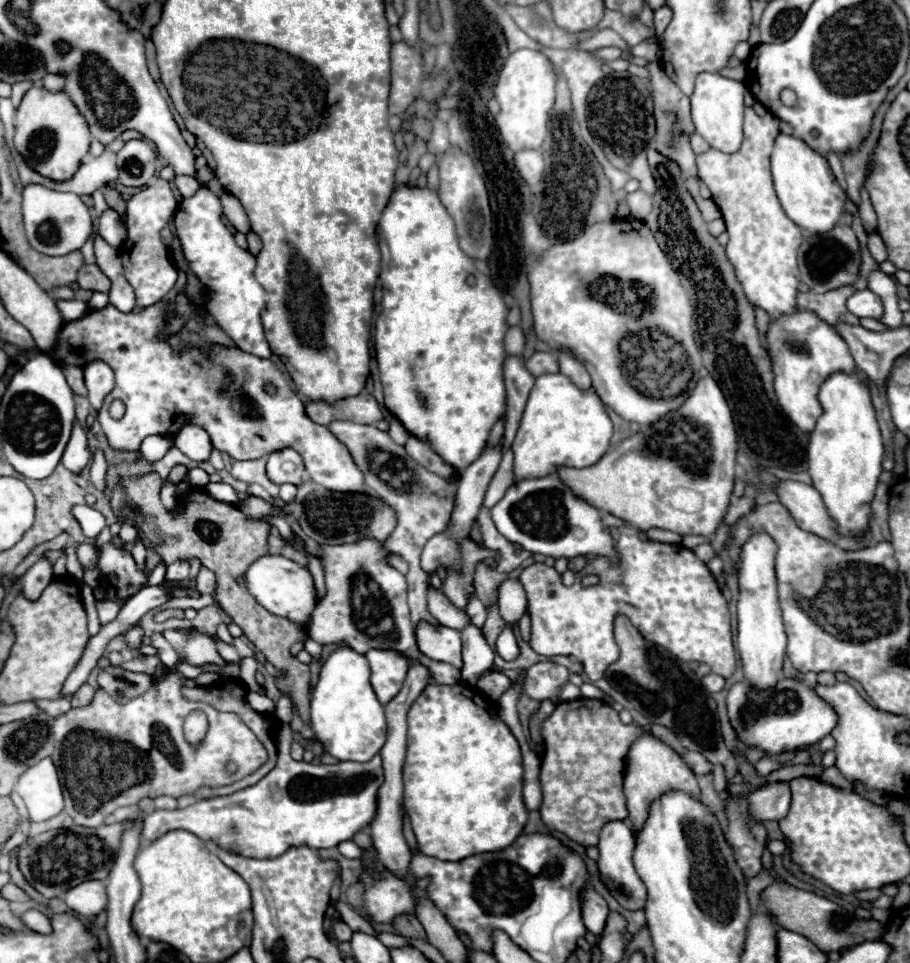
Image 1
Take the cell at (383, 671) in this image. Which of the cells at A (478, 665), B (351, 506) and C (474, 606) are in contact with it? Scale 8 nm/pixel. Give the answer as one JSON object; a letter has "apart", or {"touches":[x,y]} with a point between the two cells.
{"A":"apart","B":"apart","C":"apart"}

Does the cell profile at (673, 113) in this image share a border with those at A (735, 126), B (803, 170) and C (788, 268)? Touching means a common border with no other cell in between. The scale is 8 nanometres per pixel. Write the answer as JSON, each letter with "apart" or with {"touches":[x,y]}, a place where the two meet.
{"A":{"touches":[691,115]},"B":"apart","C":{"touches":[701,177]}}

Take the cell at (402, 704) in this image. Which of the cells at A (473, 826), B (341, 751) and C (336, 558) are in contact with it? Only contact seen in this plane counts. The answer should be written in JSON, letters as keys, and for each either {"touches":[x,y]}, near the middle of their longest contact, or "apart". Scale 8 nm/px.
{"A":{"touches":[406,746]},"B":{"touches":[386,728]},"C":{"touches":[424,664]}}

